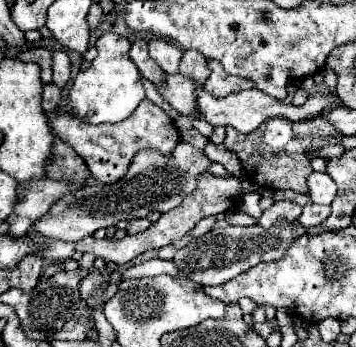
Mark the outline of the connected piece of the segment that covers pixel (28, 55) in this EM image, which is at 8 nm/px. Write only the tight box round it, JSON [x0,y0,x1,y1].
[19,47,53,83]

